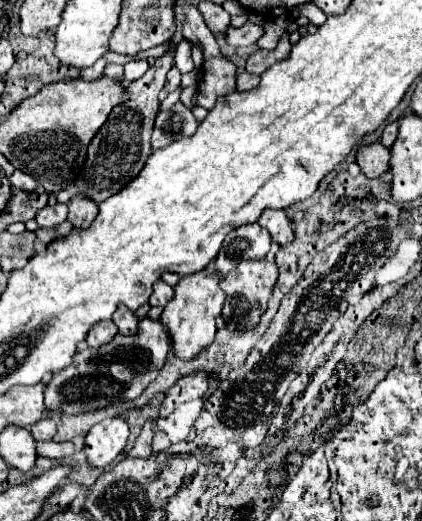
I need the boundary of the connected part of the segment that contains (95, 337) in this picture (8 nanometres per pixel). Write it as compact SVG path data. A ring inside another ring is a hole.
M102 320L100 324L94 324L94 326L90 328L86 342L88 342L88 346L92 346L92 348L100 348L100 346L108 344L116 334L118 334L118 328L114 326L114 322L112 322L112 320Z

